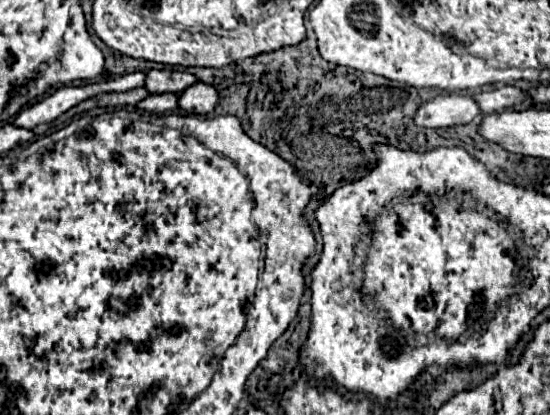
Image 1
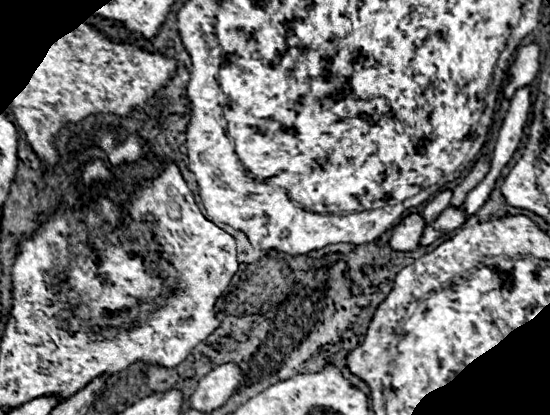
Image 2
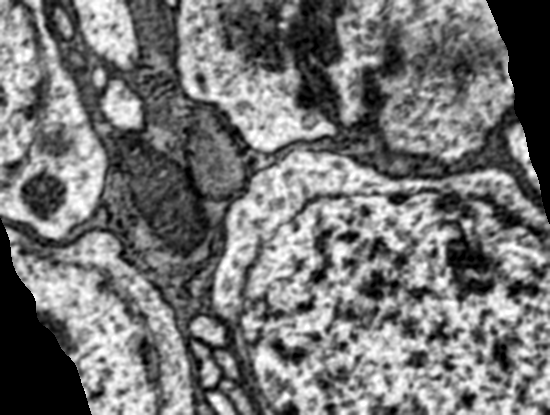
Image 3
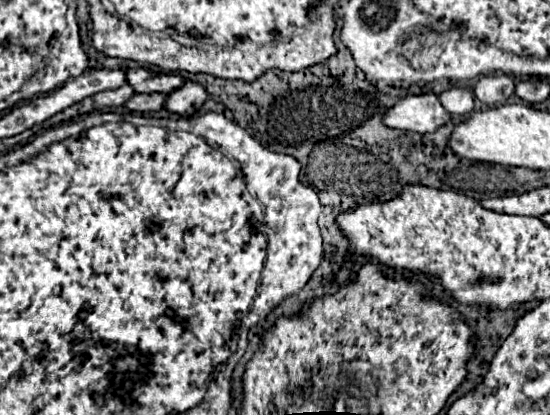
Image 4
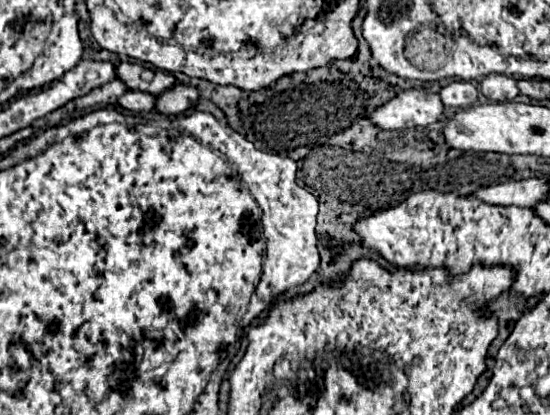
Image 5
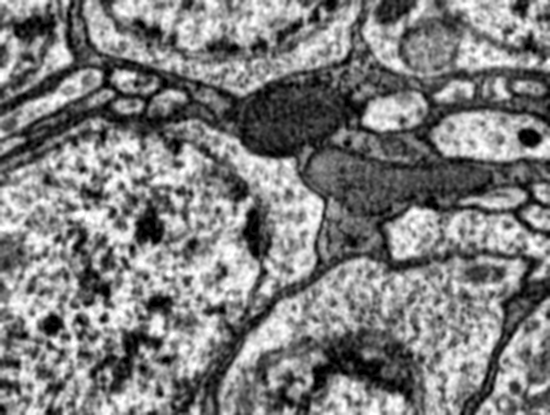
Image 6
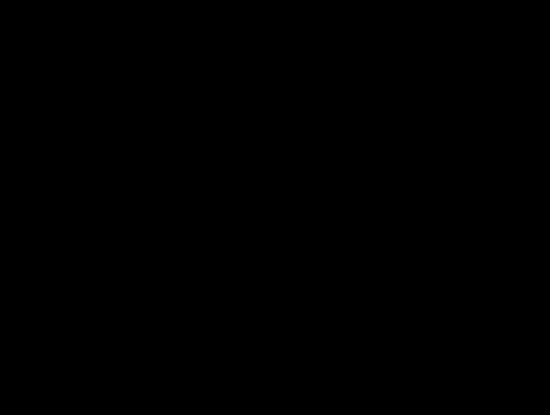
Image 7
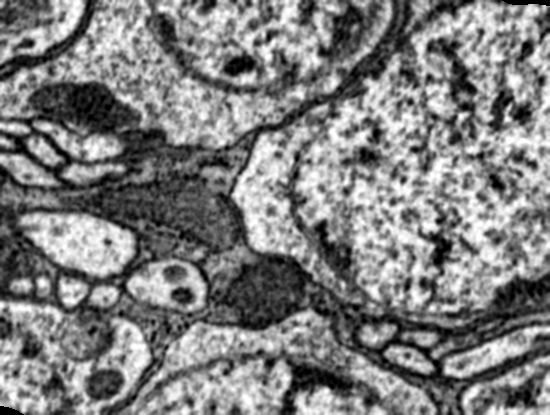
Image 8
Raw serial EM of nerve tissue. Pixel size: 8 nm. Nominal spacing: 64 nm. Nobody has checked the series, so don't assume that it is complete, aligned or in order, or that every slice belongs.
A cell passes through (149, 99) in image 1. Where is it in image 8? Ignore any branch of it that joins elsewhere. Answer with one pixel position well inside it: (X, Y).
(425, 338)

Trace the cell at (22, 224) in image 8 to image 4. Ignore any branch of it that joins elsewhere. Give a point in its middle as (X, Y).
(511, 136)

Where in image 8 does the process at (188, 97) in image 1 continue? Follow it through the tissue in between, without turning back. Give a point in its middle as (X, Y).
(373, 334)

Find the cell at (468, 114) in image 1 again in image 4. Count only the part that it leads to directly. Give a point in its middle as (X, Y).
(417, 114)

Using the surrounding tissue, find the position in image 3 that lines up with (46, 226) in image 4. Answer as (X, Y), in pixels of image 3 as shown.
(388, 412)

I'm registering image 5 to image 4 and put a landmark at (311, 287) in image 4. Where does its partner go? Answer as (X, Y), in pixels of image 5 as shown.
(312, 287)

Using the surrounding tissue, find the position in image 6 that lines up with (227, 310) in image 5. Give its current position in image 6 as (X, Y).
(226, 312)

